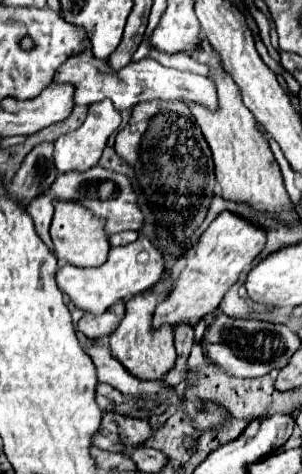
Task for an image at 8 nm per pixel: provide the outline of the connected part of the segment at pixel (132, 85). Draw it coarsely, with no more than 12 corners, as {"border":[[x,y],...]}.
{"border":[[87,49],[53,83],[75,85],[75,103],[111,99],[131,109],[151,99],[219,109],[215,83],[155,59],[113,73]]}

